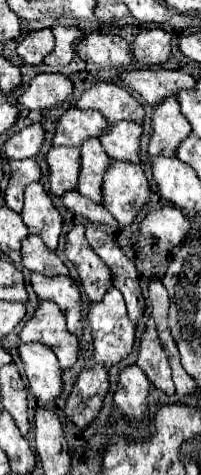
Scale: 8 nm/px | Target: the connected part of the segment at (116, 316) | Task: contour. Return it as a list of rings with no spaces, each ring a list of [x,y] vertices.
[[[112,287],[100,303],[90,305],[88,323],[90,323],[90,329],[92,329],[92,337],[94,337],[94,363],[96,365],[112,367],[112,365],[118,365],[122,359],[126,359],[132,353],[136,329],[134,329],[132,321],[128,319],[124,297],[116,287]]]

